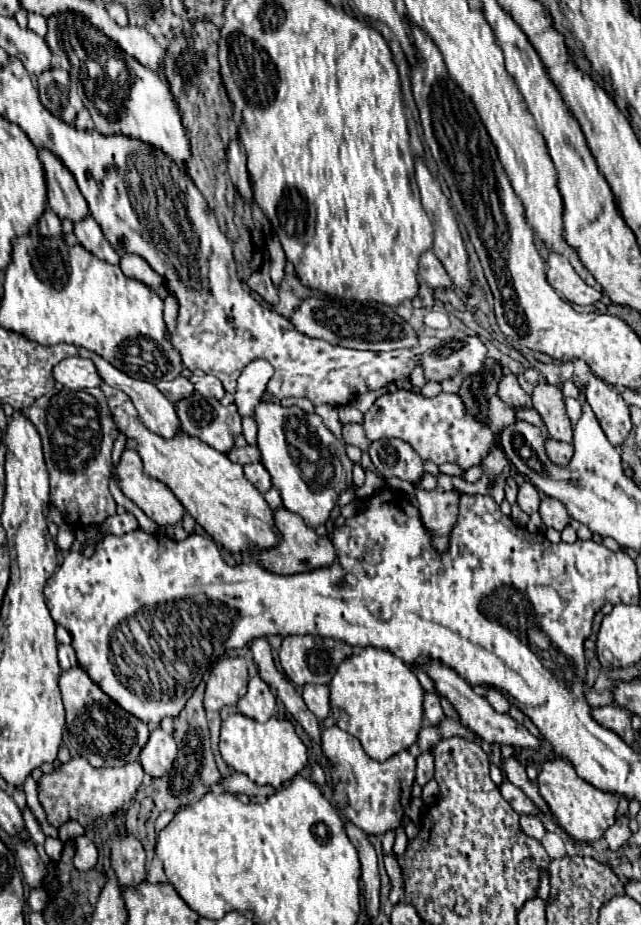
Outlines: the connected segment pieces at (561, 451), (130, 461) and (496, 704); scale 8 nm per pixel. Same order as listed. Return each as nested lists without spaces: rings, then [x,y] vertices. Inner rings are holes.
[[[551,438],[545,440],[545,450],[547,450],[547,456],[553,464],[557,466],[567,466],[571,456],[573,456],[573,444],[567,444],[567,442],[555,442]]]
[[[125,450],[119,464],[115,466],[113,470],[113,478],[117,482],[117,486],[121,488],[121,492],[133,500],[151,520],[155,520],[159,526],[167,526],[167,524],[177,524],[181,522],[183,514],[185,514],[185,508],[183,504],[175,498],[175,494],[169,490],[167,484],[163,484],[161,480],[153,480],[151,476],[147,476],[143,472],[143,462],[141,462],[141,456],[137,450]]]
[[[489,688],[489,690],[487,690],[487,700],[489,700],[489,704],[491,704],[497,712],[507,712],[507,710],[509,710],[507,698],[505,698],[499,690],[495,690],[495,688]]]

